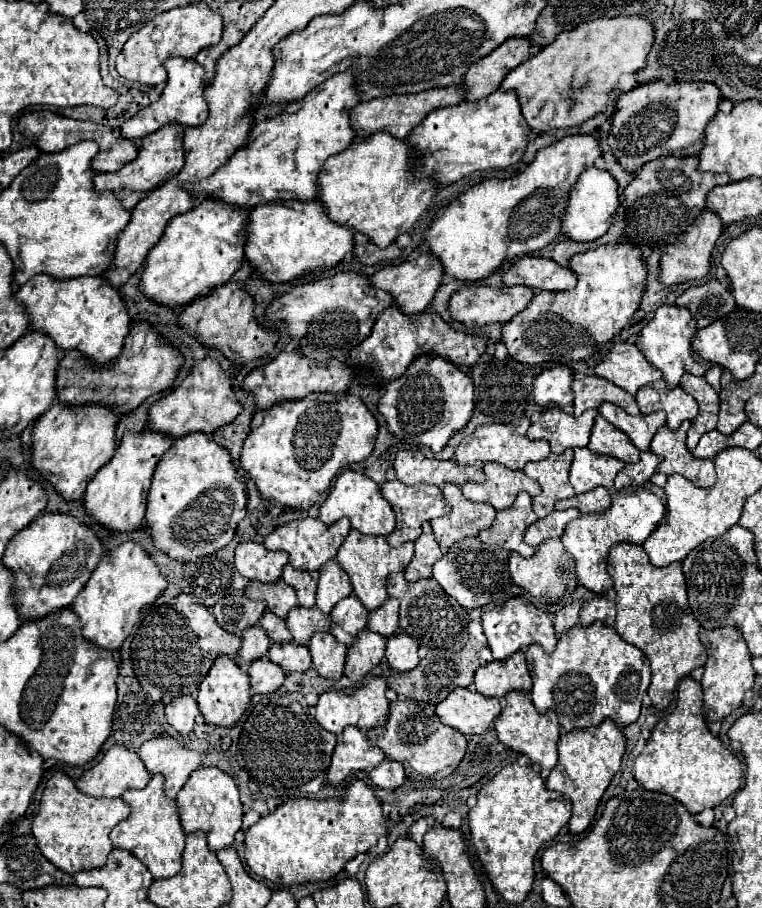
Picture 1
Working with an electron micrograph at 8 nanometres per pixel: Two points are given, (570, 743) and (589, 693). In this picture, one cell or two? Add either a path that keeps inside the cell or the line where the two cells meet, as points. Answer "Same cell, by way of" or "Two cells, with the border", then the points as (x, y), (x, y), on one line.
Two cells, with the border (563, 732), (571, 733), (573, 730), (586, 730), (587, 728), (597, 727), (606, 719), (612, 720), (622, 729)

